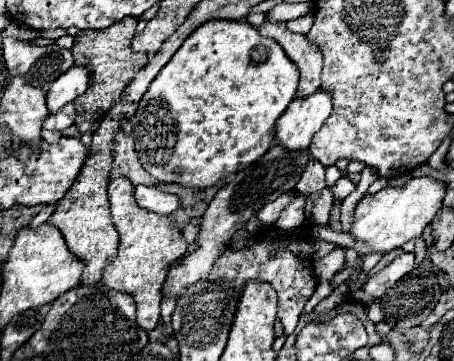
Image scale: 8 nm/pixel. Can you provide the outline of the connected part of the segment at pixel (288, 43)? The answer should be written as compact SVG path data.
M267 20L257 28L261 36L277 40L291 62L299 68L301 80L297 96L309 96L321 86L321 64L323 56L315 44L311 44L303 34L295 34L287 28L287 24L267 24Z

